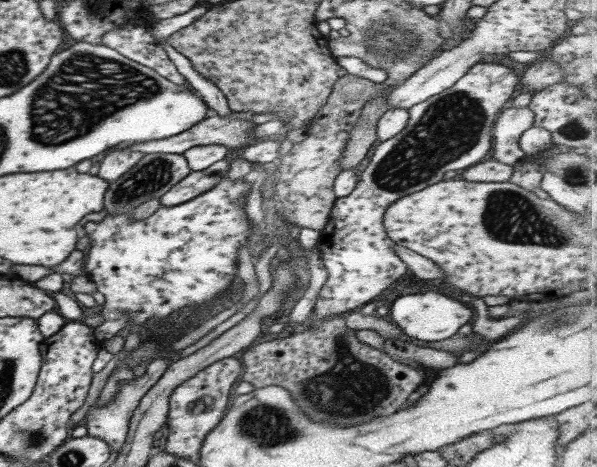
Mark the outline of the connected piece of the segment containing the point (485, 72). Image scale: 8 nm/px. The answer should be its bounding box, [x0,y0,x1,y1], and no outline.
[309,61,518,322]

